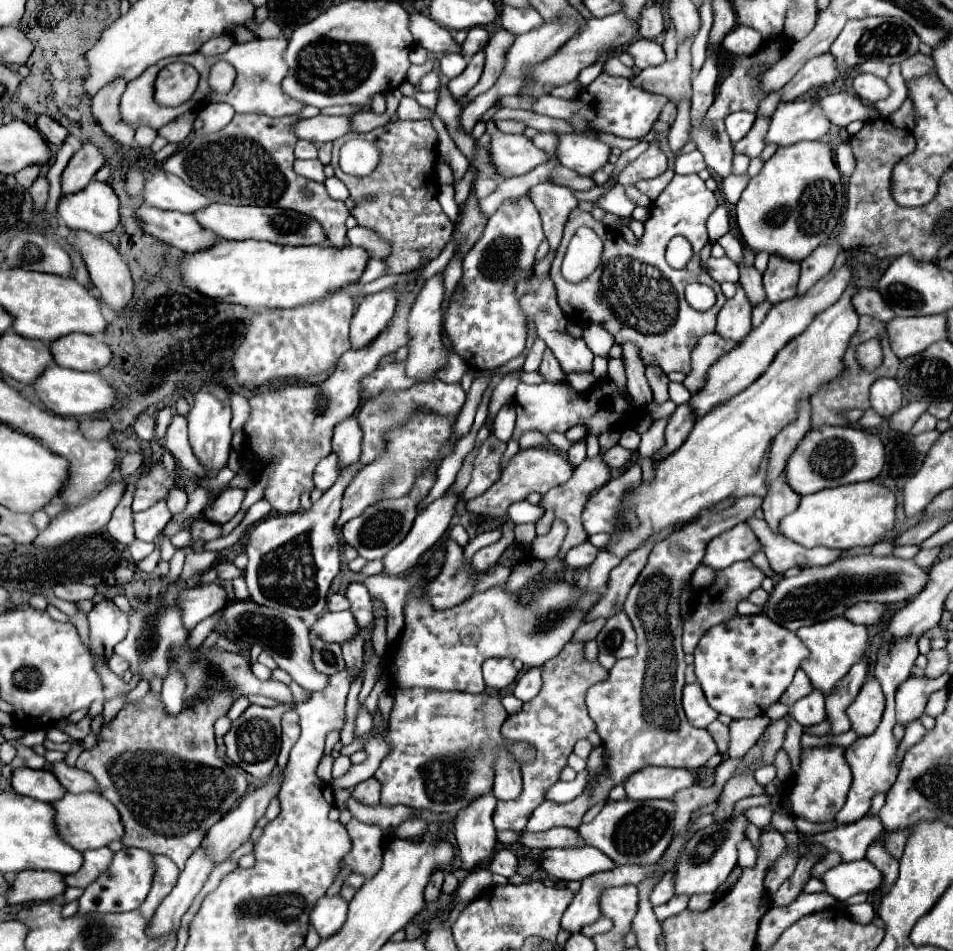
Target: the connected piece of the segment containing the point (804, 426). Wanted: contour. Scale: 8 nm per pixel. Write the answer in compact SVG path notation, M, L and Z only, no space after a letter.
M802 402L800 404L800 412L798 412L798 420L794 424L786 426L776 436L776 440L772 442L770 458L768 458L768 474L766 474L766 482L768 484L784 472L784 464L788 462L788 456L796 450L796 446L800 444L800 440L810 430L810 414L812 414L810 412L810 404Z

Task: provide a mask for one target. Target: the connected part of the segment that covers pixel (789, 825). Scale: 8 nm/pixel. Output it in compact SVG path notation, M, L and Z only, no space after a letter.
M774 814L772 816L772 826L774 826L774 830L778 830L778 832L796 832L798 836L802 836L800 832L798 832L798 828L794 826L794 818L790 816L790 814Z

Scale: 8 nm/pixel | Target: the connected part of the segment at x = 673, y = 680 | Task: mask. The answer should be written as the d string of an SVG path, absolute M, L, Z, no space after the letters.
M756 496L738 498L730 508L714 514L706 514L684 524L680 530L672 532L664 540L656 542L652 554L648 556L646 568L640 572L636 584L632 586L628 600L624 602L624 612L628 614L636 636L638 652L632 658L622 658L614 664L604 682L594 684L586 694L588 714L596 724L596 732L602 738L604 750L608 752L606 774L600 774L596 786L590 792L582 792L572 802L566 804L540 804L530 820L530 832L544 832L556 826L578 828L586 810L608 798L612 786L622 784L630 774L644 766L670 766L696 770L704 766L716 752L716 742L706 730L694 728L682 710L682 688L684 688L684 652L682 652L682 618L680 618L680 592L688 584L692 572L702 562L706 544L730 530L732 526L748 520L760 508L764 500Z

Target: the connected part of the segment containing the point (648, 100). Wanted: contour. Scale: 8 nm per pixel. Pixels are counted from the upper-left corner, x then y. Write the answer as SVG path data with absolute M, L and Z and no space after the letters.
M600 74L588 88L580 92L578 98L572 98L572 100L562 100L554 96L542 96L538 100L524 98L522 110L532 110L536 114L568 120L576 128L576 132L558 136L560 138L560 144L558 144L560 164L570 170L576 170L580 176L592 176L592 172L602 168L610 156L610 146L600 142L598 134L612 132L620 138L644 138L650 132L654 120L660 116L666 102L668 102L666 96L648 94L640 88L634 88L628 82L628 78Z

